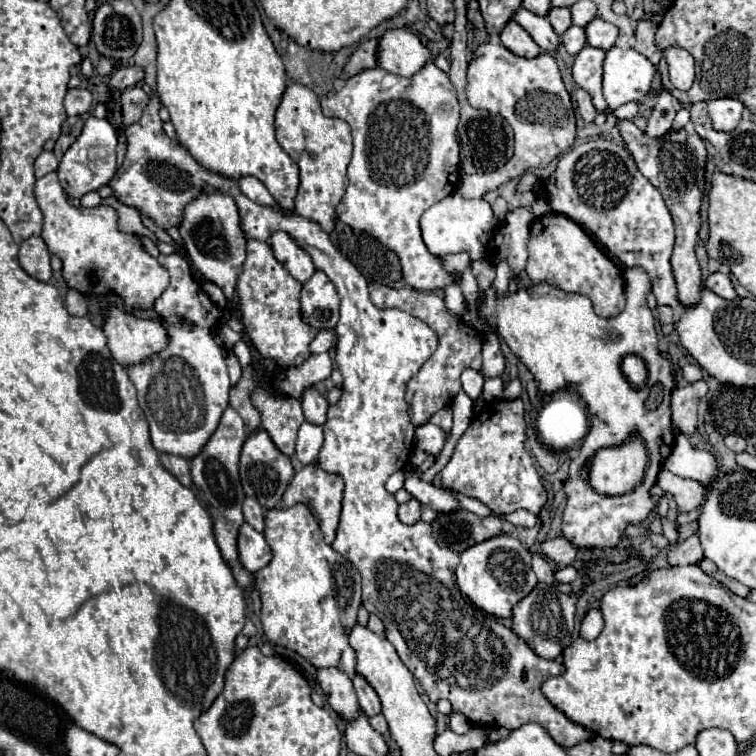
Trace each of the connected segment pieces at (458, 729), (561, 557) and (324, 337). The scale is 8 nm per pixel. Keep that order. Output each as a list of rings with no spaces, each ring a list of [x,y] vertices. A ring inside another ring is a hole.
[[[451,713],[451,729],[457,733],[457,735],[463,735],[471,729],[471,723],[467,721],[465,715],[461,713]]]
[[[559,535],[555,539],[547,539],[541,543],[541,553],[555,561],[559,567],[565,567],[565,565],[571,565],[575,561],[575,555],[577,555],[577,547],[565,537],[565,535]]]
[[[319,331],[317,337],[313,339],[313,347],[311,347],[311,353],[313,355],[319,355],[319,353],[325,353],[333,347],[335,343],[335,333],[333,331]]]

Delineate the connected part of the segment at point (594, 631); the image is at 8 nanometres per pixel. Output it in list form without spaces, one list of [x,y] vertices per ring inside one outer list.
[[[589,609],[585,619],[581,621],[581,637],[595,639],[603,631],[603,615],[599,609]]]

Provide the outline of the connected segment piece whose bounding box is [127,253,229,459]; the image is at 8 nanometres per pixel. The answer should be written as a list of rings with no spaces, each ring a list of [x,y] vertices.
[[[159,255],[159,263],[169,271],[171,283],[153,303],[153,311],[161,319],[169,343],[149,359],[129,365],[127,373],[137,389],[139,407],[147,417],[153,447],[159,453],[191,459],[207,443],[207,437],[211,437],[229,405],[227,351],[215,341],[215,331],[223,315],[193,279],[185,255]]]

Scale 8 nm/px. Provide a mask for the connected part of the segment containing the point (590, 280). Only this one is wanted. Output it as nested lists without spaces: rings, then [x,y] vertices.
[[[551,213],[533,221],[529,237],[527,273],[533,283],[549,281],[551,277],[551,281],[563,291],[573,291],[589,297],[599,317],[615,317],[619,311],[625,309],[623,275],[619,267],[609,257],[605,257],[595,241],[591,241],[587,231],[569,217]]]

